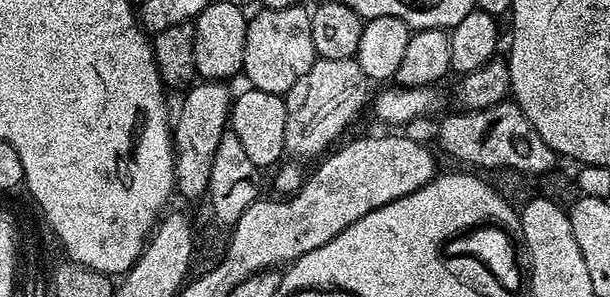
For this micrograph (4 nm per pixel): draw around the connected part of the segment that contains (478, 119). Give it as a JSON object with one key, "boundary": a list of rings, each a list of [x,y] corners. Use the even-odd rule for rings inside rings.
{"boundary":[[[513,100],[501,101],[487,109],[457,111],[446,117],[438,125],[438,141],[450,157],[463,161],[463,166],[479,165],[482,169],[497,171],[514,169],[517,173],[541,175],[551,172],[560,161],[559,154],[554,152],[544,139],[532,127],[524,111]]]}

